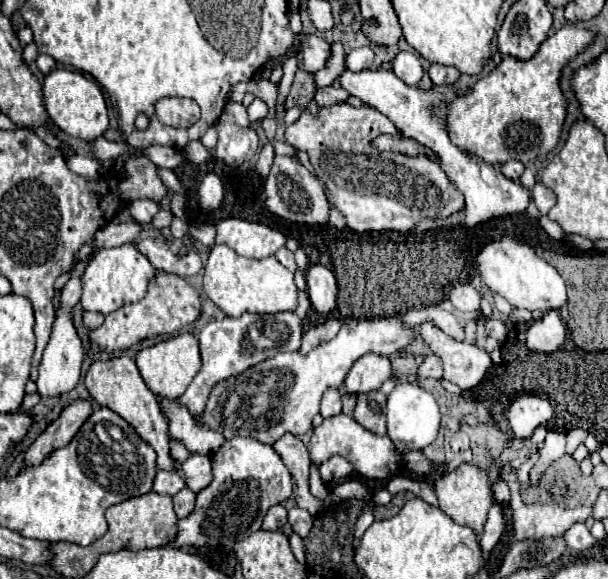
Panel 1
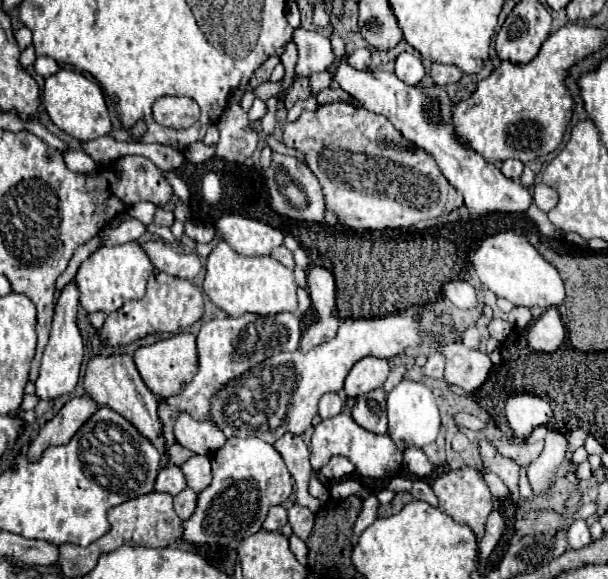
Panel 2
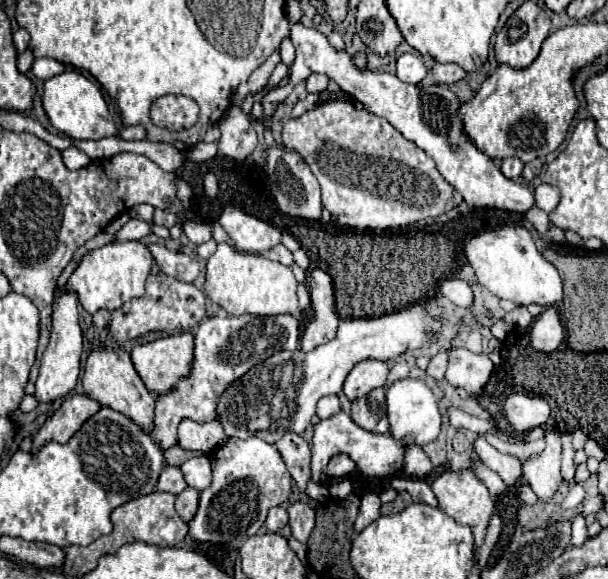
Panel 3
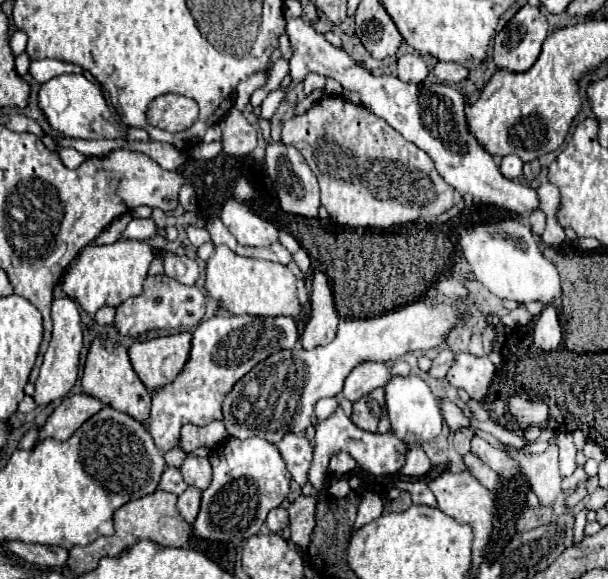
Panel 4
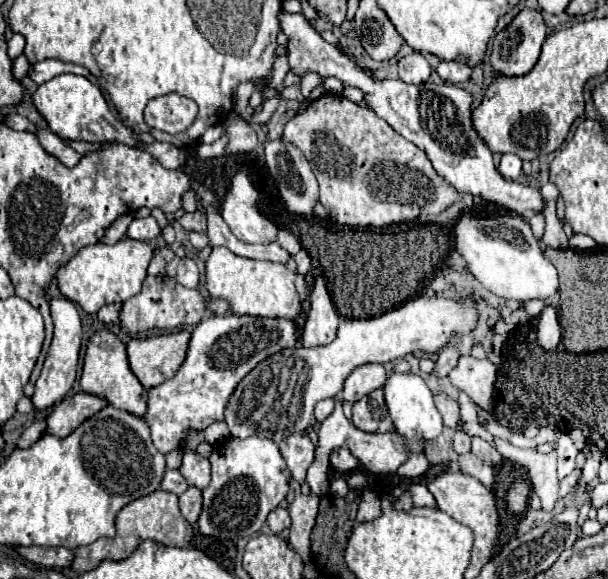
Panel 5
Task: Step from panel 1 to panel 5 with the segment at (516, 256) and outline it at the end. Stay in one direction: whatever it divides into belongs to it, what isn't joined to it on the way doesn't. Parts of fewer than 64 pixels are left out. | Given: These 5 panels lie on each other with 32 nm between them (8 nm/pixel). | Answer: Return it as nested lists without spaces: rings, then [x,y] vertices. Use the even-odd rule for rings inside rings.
[[[464,214],[456,224],[456,250],[468,262],[468,270],[474,278],[504,300],[548,300],[558,294],[556,268],[544,258],[530,226],[518,216],[496,214],[488,218],[472,218],[470,214]]]

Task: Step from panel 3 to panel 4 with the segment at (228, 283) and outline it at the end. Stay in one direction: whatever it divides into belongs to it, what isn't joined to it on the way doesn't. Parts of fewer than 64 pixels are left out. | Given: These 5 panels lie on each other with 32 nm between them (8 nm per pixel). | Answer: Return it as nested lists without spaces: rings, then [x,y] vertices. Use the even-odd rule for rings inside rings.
[[[216,246],[216,252],[206,262],[206,292],[220,302],[230,314],[252,316],[300,316],[296,296],[296,276],[278,262],[258,260],[234,254],[228,246]]]

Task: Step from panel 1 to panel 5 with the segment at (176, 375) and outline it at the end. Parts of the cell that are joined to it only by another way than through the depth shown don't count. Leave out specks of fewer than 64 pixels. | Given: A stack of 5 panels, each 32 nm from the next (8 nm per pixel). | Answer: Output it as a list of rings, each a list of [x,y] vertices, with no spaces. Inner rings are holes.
[[[180,330],[166,336],[132,340],[128,344],[130,368],[144,388],[154,388],[178,372],[188,352],[188,340],[190,332]]]

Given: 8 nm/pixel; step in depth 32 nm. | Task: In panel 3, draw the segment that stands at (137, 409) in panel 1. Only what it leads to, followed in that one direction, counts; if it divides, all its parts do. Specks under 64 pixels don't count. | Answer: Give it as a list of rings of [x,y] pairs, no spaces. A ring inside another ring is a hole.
[[[102,348],[94,350],[88,356],[82,384],[84,384],[84,392],[90,398],[100,402],[102,406],[108,406],[108,408],[128,416],[134,424],[138,424],[142,428],[142,432],[152,434],[152,412],[154,412],[156,396],[144,386],[144,382],[138,376],[128,352],[124,352],[124,350],[102,350]]]

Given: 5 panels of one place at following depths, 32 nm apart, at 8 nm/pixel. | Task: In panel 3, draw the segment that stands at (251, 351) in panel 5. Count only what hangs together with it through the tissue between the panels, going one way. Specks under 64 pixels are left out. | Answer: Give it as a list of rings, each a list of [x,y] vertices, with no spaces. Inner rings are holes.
[[[292,314],[280,316],[214,316],[200,322],[196,332],[196,348],[194,348],[194,368],[188,378],[182,378],[170,394],[158,396],[156,400],[156,430],[154,440],[162,450],[168,450],[178,444],[176,428],[182,418],[190,418],[196,422],[216,420],[216,402],[218,396],[240,376],[244,376],[252,366],[266,360],[268,356],[280,350],[296,350],[298,348],[298,320]]]

